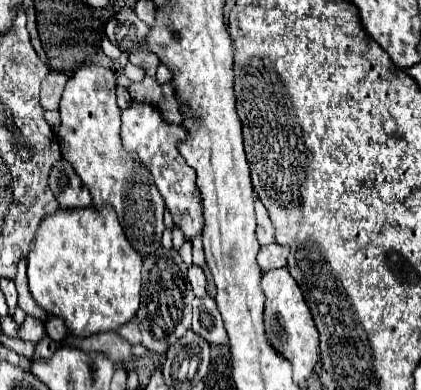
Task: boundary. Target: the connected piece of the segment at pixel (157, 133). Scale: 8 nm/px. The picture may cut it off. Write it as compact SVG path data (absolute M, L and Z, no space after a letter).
M132 101L128 109L122 111L122 143L128 153L134 153L134 157L148 167L148 171L154 177L154 183L160 191L160 195L166 201L168 211L174 217L174 225L188 237L202 235L204 219L202 219L202 197L196 187L196 173L190 165L186 165L184 157L178 153L178 145L188 137L186 129L182 125L168 123L160 109L152 103L140 103Z

